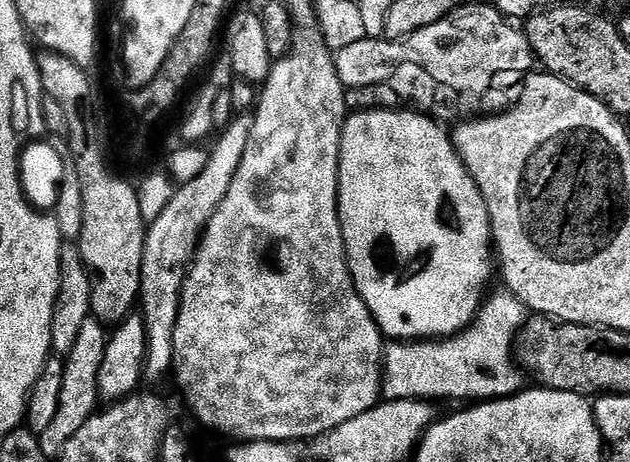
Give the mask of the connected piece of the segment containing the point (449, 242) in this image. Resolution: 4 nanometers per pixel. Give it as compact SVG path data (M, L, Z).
M401 108L397 109L373 109L367 113L350 113L346 121L342 125L342 146L340 147L340 155L338 156L338 218L342 224L342 238L344 239L344 247L346 248L346 261L350 264L350 274L354 280L354 285L358 289L358 294L364 299L364 303L370 316L374 318L375 324L378 325L379 332L383 338L393 339L398 343L409 343L411 341L421 341L423 339L445 339L454 336L455 333L462 332L469 326L470 322L478 315L484 300L484 294L487 292L486 284L490 281L490 261L492 265L492 238L490 235L490 216L488 215L488 207L484 203L484 199L480 195L480 191L476 187L476 183L472 179L472 175L466 170L466 164L460 159L460 155L454 150L454 142L451 134L446 133L441 124L434 118L425 116L417 111L409 111L410 113L402 113Z

